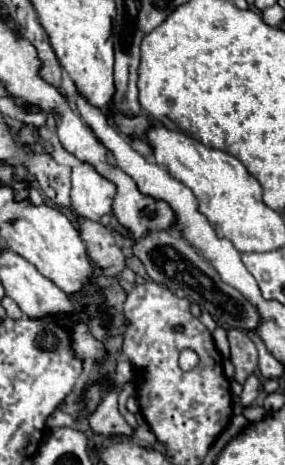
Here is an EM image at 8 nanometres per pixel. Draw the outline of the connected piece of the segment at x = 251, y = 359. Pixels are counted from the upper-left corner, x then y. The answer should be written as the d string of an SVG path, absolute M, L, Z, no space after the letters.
M230 330L228 332L230 342L230 360L234 364L234 380L244 384L244 380L254 372L258 366L258 352L254 342L246 336L242 330Z

